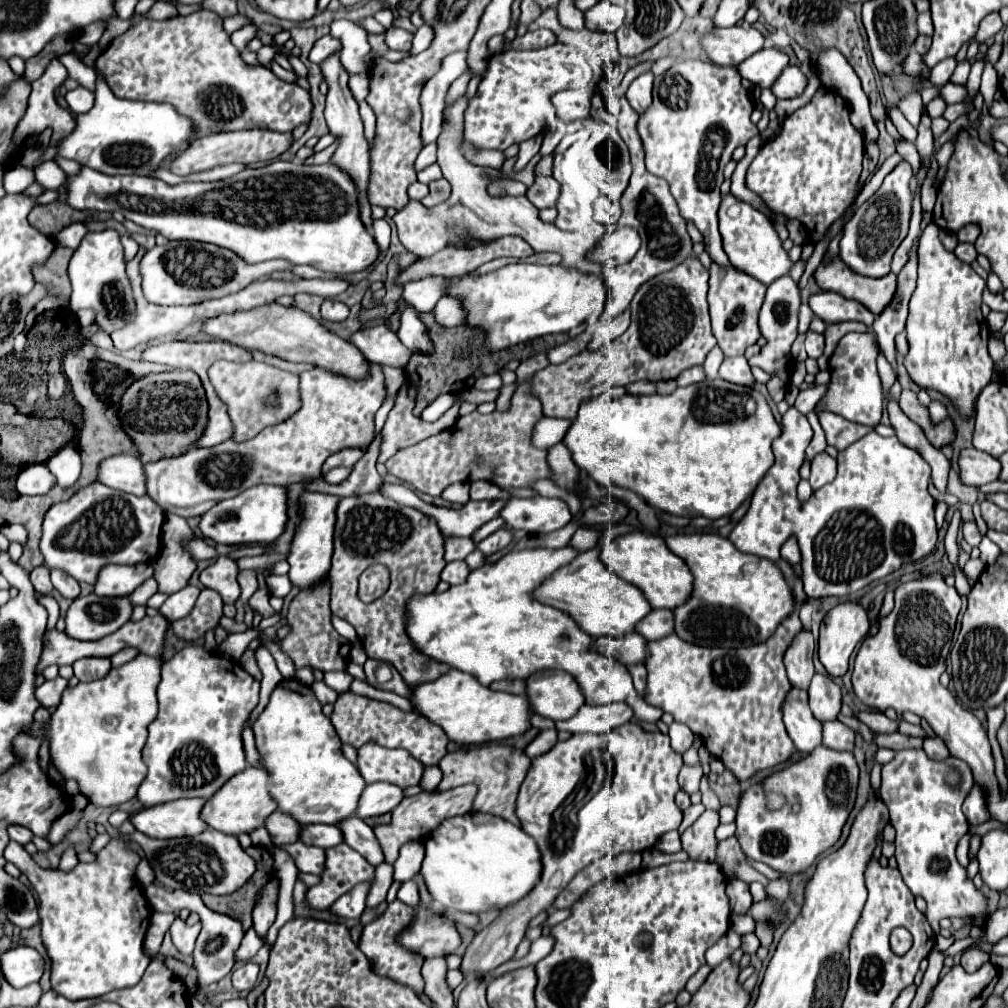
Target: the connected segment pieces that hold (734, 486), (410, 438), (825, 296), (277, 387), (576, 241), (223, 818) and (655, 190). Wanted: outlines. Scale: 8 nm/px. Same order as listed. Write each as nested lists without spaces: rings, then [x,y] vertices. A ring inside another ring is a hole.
[[[707,379],[677,387],[671,395],[625,393],[615,401],[609,393],[603,393],[585,399],[563,443],[571,451],[575,465],[599,485],[629,489],[641,495],[651,507],[669,515],[719,519],[731,515],[755,491],[765,471],[769,471],[775,461],[771,443],[779,433],[781,427],[757,389],[737,387],[723,379]]]
[[[403,385],[397,397],[397,407],[387,417],[387,423],[381,431],[381,453],[377,463],[385,463],[391,455],[395,455],[401,447],[409,447],[419,443],[421,439],[441,433],[443,429],[452,427],[459,417],[459,408],[463,401],[462,394],[456,395],[454,405],[448,409],[435,423],[425,423],[413,415],[413,387]]]
[[[833,291],[815,293],[809,297],[811,311],[823,319],[825,323],[841,323],[841,321],[861,321],[871,327],[875,315],[861,303],[853,299],[845,299]]]
[[[215,361],[215,365],[208,370],[209,379],[217,397],[227,405],[227,413],[233,423],[233,441],[247,441],[253,439],[265,427],[280,423],[296,413],[301,407],[299,399],[299,375],[281,371],[277,367],[247,361],[247,363],[229,363],[229,361]],[[275,393],[277,404],[275,407],[266,404],[266,399]]]
[[[461,97],[455,101],[453,107],[447,109],[447,125],[443,127],[443,133],[437,139],[439,153],[437,153],[437,165],[443,171],[443,177],[451,181],[451,197],[435,207],[423,207],[423,205],[411,205],[411,201],[397,211],[395,225],[399,241],[405,245],[407,251],[421,255],[433,255],[433,251],[439,251],[443,245],[449,242],[461,242],[465,244],[469,239],[489,241],[501,235],[523,235],[523,239],[539,253],[539,251],[555,251],[561,255],[561,265],[575,269],[579,273],[603,273],[603,265],[589,261],[589,251],[595,249],[595,245],[601,241],[601,237],[609,231],[605,225],[597,225],[591,235],[579,233],[579,231],[561,231],[551,223],[539,221],[539,209],[529,203],[527,197],[491,197],[487,195],[487,185],[495,179],[516,179],[513,171],[517,156],[507,159],[499,170],[465,163],[461,159],[461,151],[457,151],[457,139],[463,137],[463,113],[467,107],[467,99]]]
[[[247,767],[245,771],[233,775],[221,789],[217,789],[203,805],[201,809],[201,819],[215,831],[227,833],[227,835],[239,835],[239,833],[249,833],[261,823],[265,823],[265,815],[271,815],[273,809],[273,799],[269,799],[269,775],[261,771],[259,767]]]
[[[619,97],[619,103],[621,103],[621,113],[617,117],[619,121],[619,135],[621,139],[625,139],[629,151],[631,151],[631,163],[633,163],[633,175],[631,175],[631,181],[629,181],[629,187],[625,189],[625,195],[621,197],[621,207],[623,207],[623,215],[619,219],[619,227],[633,227],[639,231],[641,239],[643,239],[643,245],[639,249],[639,253],[635,255],[633,261],[621,265],[621,267],[611,267],[611,269],[605,269],[603,277],[605,277],[605,283],[607,283],[607,289],[609,289],[609,303],[605,311],[611,311],[611,317],[615,317],[617,313],[623,313],[633,295],[637,293],[637,289],[647,283],[649,279],[665,273],[665,271],[671,271],[673,267],[681,265],[685,259],[693,257],[693,241],[687,233],[687,223],[685,219],[681,219],[679,215],[679,209],[677,209],[677,201],[673,199],[671,191],[669,191],[669,185],[665,183],[665,179],[649,173],[645,169],[645,151],[643,151],[643,141],[637,133],[637,119],[639,115],[635,113],[635,109],[627,103],[625,97]]]

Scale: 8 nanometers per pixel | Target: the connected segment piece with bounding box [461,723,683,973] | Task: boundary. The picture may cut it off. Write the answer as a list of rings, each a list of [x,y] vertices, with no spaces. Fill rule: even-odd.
[[[625,723],[603,735],[595,735],[595,733],[571,735],[567,741],[557,741],[557,745],[549,753],[533,759],[529,775],[525,777],[519,789],[515,813],[521,821],[521,829],[535,839],[541,851],[539,883],[533,887],[529,895],[525,895],[525,899],[501,909],[497,919],[473,937],[473,941],[469,943],[463,955],[461,971],[487,973],[499,967],[501,963],[509,961],[515,955],[525,935],[529,921],[541,911],[547,911],[553,905],[555,897],[573,879],[573,875],[577,875],[577,871],[587,867],[591,861],[601,859],[605,855],[615,857],[623,851],[645,851],[653,847],[659,841],[659,837],[663,837],[665,833],[679,829],[683,813],[675,805],[675,793],[679,791],[677,775],[681,765],[683,765],[683,759],[677,751],[671,749],[667,735],[663,735],[661,731],[649,733],[637,723]],[[581,789],[595,789],[595,793],[593,795],[581,793]]]

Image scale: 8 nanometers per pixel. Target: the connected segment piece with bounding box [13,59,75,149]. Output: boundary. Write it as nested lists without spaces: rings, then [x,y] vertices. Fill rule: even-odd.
[[[53,59],[45,73],[31,83],[31,95],[27,103],[27,111],[21,117],[13,141],[19,141],[19,137],[27,137],[31,133],[41,133],[43,129],[53,129],[53,141],[51,147],[55,149],[57,141],[63,139],[71,129],[75,127],[75,121],[71,117],[71,111],[61,107],[55,97],[55,87],[59,87],[67,79],[67,69]]]

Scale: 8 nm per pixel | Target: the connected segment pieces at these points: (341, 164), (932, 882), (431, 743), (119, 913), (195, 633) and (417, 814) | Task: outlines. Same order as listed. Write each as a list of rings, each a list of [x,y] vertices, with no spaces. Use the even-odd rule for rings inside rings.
[[[339,53],[329,57],[325,63],[321,63],[321,69],[323,69],[323,75],[325,75],[325,81],[329,85],[329,93],[327,93],[327,107],[325,107],[325,121],[329,125],[329,133],[331,135],[337,135],[339,137],[339,147],[337,151],[333,153],[333,157],[329,159],[329,163],[333,163],[335,167],[339,167],[355,185],[357,189],[357,203],[359,203],[359,215],[361,215],[361,221],[367,229],[373,227],[373,217],[371,217],[371,205],[367,201],[367,187],[369,187],[369,143],[363,135],[363,121],[361,121],[361,115],[359,115],[359,105],[357,101],[353,99],[353,95],[349,95],[349,89],[347,89],[347,71],[341,67],[339,63]]]
[[[903,749],[897,751],[893,761],[883,765],[883,783],[881,783],[881,799],[887,803],[889,813],[891,813],[891,825],[897,831],[895,839],[895,859],[899,863],[899,871],[903,875],[905,885],[911,889],[913,895],[919,895],[927,901],[927,919],[933,925],[937,933],[937,925],[945,917],[971,917],[975,927],[983,927],[985,919],[979,915],[985,911],[985,897],[975,889],[975,885],[967,879],[967,871],[959,865],[955,857],[955,847],[957,841],[967,833],[967,819],[961,811],[961,805],[965,797],[969,795],[973,787],[973,775],[961,759],[929,759],[925,751],[921,749]]]
[[[351,691],[339,693],[333,713],[331,713],[331,723],[337,729],[341,743],[347,743],[355,749],[367,745],[367,743],[377,743],[387,749],[407,749],[417,761],[423,765],[437,765],[443,755],[447,753],[447,735],[441,731],[441,727],[429,723],[425,717],[413,713],[413,711],[401,711],[393,707],[391,703],[375,701],[363,695],[355,695]]]
[[[113,839],[99,851],[97,861],[79,863],[71,871],[39,867],[15,841],[9,841],[3,857],[29,877],[37,893],[41,941],[51,959],[53,991],[77,1001],[139,983],[151,961],[143,951],[143,937],[153,909],[135,879],[141,857],[127,843]]]
[[[203,589],[193,611],[173,621],[173,631],[177,637],[185,641],[197,641],[201,639],[209,629],[215,629],[219,625],[219,619],[223,615],[223,599],[213,589]]]
[[[461,785],[461,787],[455,787],[455,789],[443,791],[443,793],[419,793],[419,795],[413,795],[413,797],[403,797],[401,803],[391,811],[391,823],[373,827],[373,833],[375,833],[381,849],[383,849],[385,861],[393,863],[397,859],[397,851],[401,849],[401,843],[407,843],[407,839],[423,841],[445,819],[469,813],[475,793],[477,793],[477,787]]]

